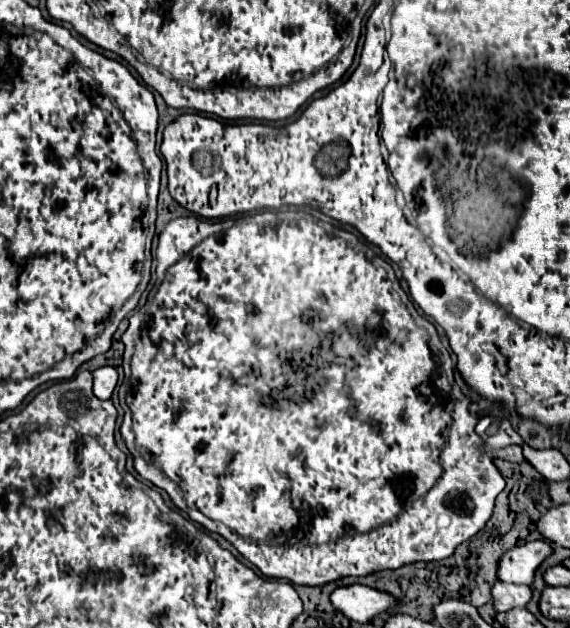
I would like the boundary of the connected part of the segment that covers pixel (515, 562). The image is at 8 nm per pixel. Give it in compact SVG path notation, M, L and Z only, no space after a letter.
M530 541L520 547L512 547L498 561L498 579L506 583L530 585L538 565L552 553L546 541Z

